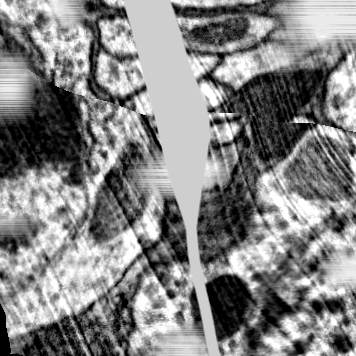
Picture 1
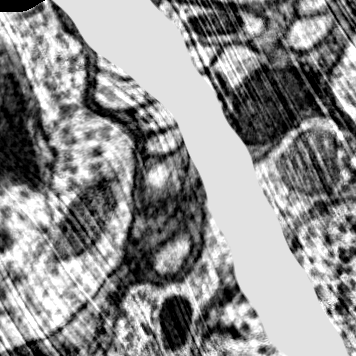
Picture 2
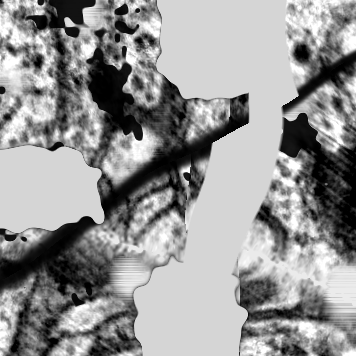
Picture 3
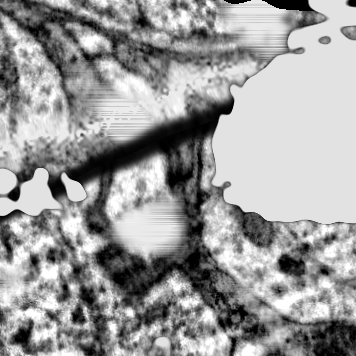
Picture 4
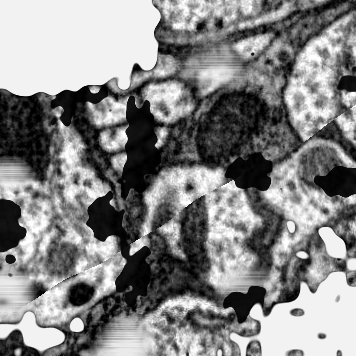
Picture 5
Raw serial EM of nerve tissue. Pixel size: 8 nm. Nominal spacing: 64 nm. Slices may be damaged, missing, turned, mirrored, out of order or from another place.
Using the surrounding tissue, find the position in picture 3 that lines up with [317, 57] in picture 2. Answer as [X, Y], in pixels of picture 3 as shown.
[41, 302]

